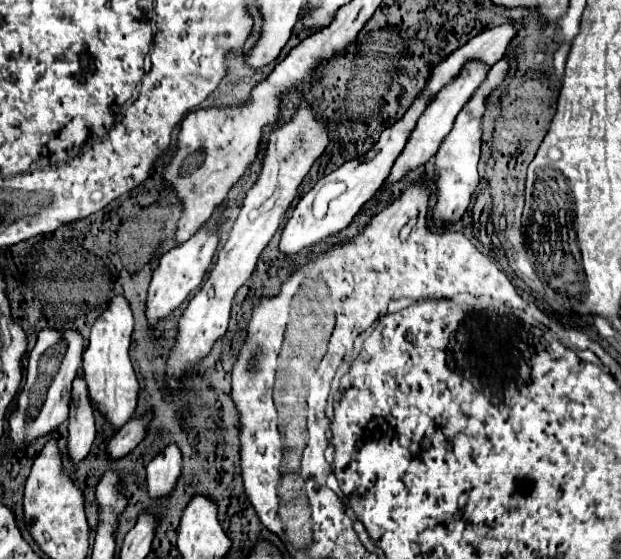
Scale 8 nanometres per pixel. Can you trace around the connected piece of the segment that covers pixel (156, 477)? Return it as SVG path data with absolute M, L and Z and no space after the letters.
M168 445L148 463L148 495L152 499L168 499L182 471L182 455L176 445Z

